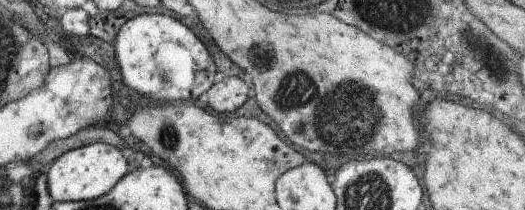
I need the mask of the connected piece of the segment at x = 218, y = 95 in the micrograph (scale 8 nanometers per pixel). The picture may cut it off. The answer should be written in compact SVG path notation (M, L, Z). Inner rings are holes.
M222 76L217 85L207 90L207 105L209 109L216 113L233 113L239 109L249 99L249 87L241 77Z

